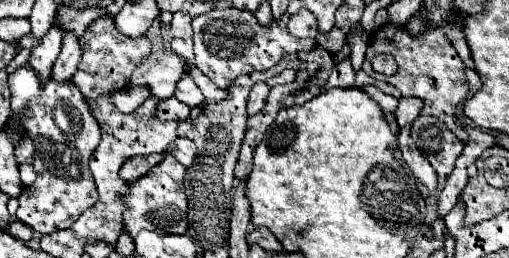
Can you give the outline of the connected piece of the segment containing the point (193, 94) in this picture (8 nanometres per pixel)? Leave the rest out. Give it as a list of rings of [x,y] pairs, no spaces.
[[[183,78],[177,82],[177,88],[175,88],[175,94],[173,94],[177,100],[181,100],[183,104],[187,106],[199,106],[205,98],[201,94],[201,90],[197,88],[197,84],[189,78]]]

